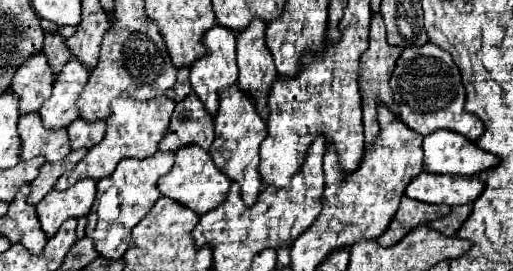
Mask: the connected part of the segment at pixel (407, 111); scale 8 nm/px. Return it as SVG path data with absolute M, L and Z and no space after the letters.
M435 43L403 49L389 85L393 89L395 103L399 105L401 121L409 125L413 131L421 135L429 135L437 129L451 129L463 133L471 141L481 137L483 121L479 121L479 117L463 109L465 89L461 83L459 67L453 63L451 55L439 49Z

